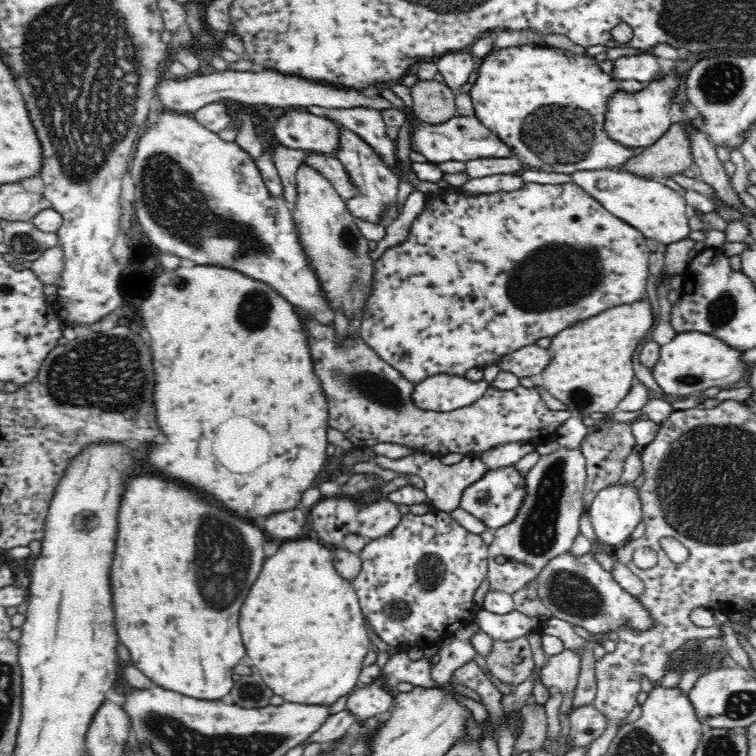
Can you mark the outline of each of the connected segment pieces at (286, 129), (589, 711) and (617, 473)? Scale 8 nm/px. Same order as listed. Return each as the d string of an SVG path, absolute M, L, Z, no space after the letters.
M290 110L273 124L276 141L286 148L334 156L339 145L337 123L302 110Z
M580 706L571 712L570 730L568 737L572 739L570 742L570 750L586 746L600 738L600 734L604 734L608 719L604 713L596 710L594 706Z
M606 413L606 417L594 423L590 429L590 433L585 437L581 443L581 452L585 459L585 466L587 472L587 480L583 495L584 507L586 511L589 506L593 504L594 498L604 490L604 487L610 486L617 482L620 478L626 459L632 455L634 448L637 447L636 440L632 434L631 425L626 422L612 423L611 418L614 413Z

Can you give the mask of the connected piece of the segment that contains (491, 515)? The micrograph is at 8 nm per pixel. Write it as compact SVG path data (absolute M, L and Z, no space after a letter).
M514 465L496 470L489 469L480 480L464 490L459 507L481 519L487 528L493 531L514 520L518 509L524 504L526 494L525 477L516 471Z

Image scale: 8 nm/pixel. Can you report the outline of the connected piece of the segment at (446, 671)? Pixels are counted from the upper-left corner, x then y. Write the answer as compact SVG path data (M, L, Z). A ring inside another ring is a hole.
M470 621L442 642L439 650L440 660L433 664L431 670L431 677L435 684L448 683L456 668L460 668L468 660L474 659L477 652L470 644L474 632L480 632L480 627Z

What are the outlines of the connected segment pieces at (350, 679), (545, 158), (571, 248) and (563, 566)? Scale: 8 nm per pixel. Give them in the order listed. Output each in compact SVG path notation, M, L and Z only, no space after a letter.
M306 536L284 542L278 552L266 558L264 568L250 588L240 610L240 632L248 656L258 668L262 680L286 702L330 706L346 696L358 680L362 661L370 650L370 638L364 627L362 607L352 581L334 570L333 547Z
M522 46L504 48L488 54L478 70L478 78L469 94L476 112L474 116L498 138L502 138L510 146L514 156L522 160L527 168L569 176L578 170L617 170L642 150L642 147L633 149L622 146L612 140L603 129L608 98L619 90L617 84L612 74L600 70L596 60L590 56L586 58L586 54L566 56L564 50Z
M567 180L559 185L526 183L520 190L496 192L492 194L466 195L460 190L440 189L426 194L426 204L422 212L412 222L408 238L387 248L374 260L371 297L367 298L363 310L359 336L384 362L395 367L410 382L418 384L434 374L457 374L465 376L471 368L486 368L500 362L504 354L535 343L540 338L553 338L564 328L574 326L580 320L592 318L602 310L614 306L632 304L646 298L648 286L648 258L651 251L646 237L636 228L610 214L595 198L583 188Z
M570 551L559 554L534 579L540 600L552 617L582 626L590 634L607 635L612 630L620 630L620 626L644 632L654 626L654 617L648 609L596 562L592 552L581 556L574 556Z

